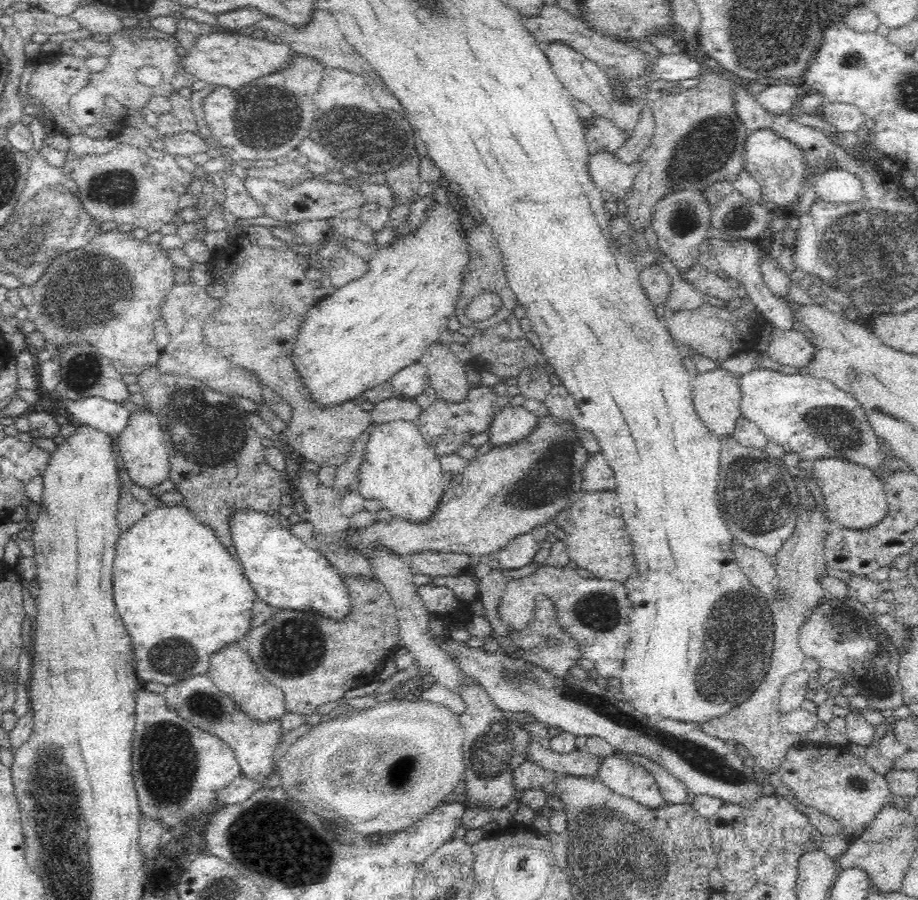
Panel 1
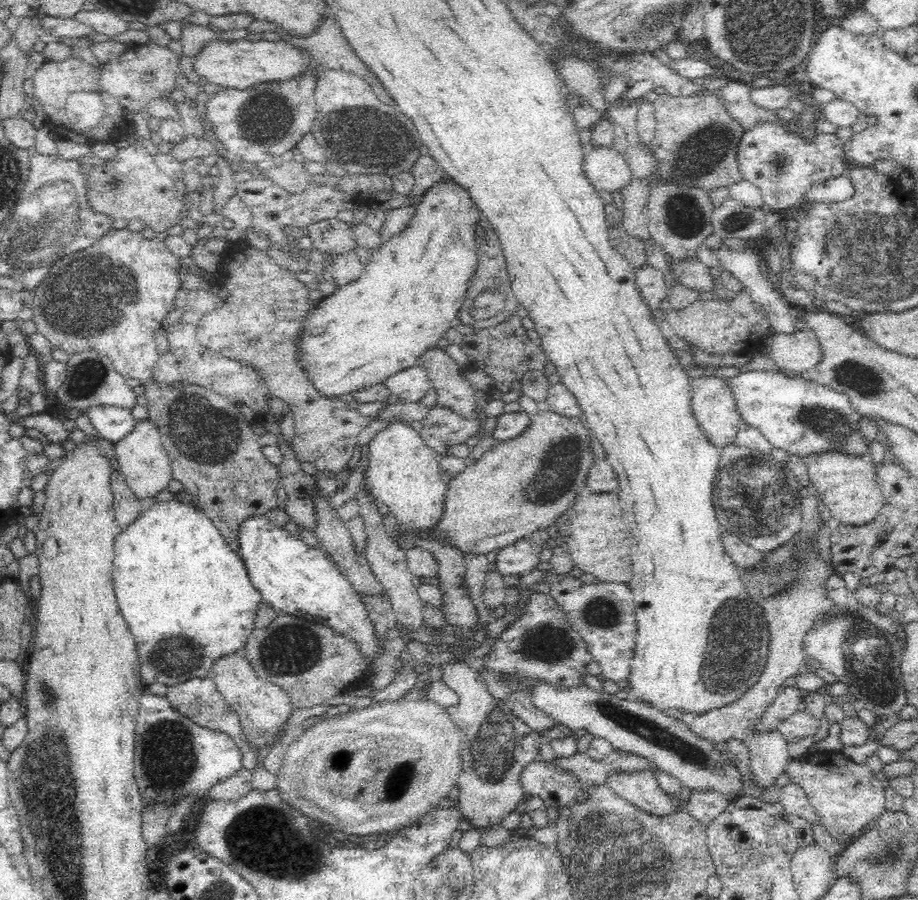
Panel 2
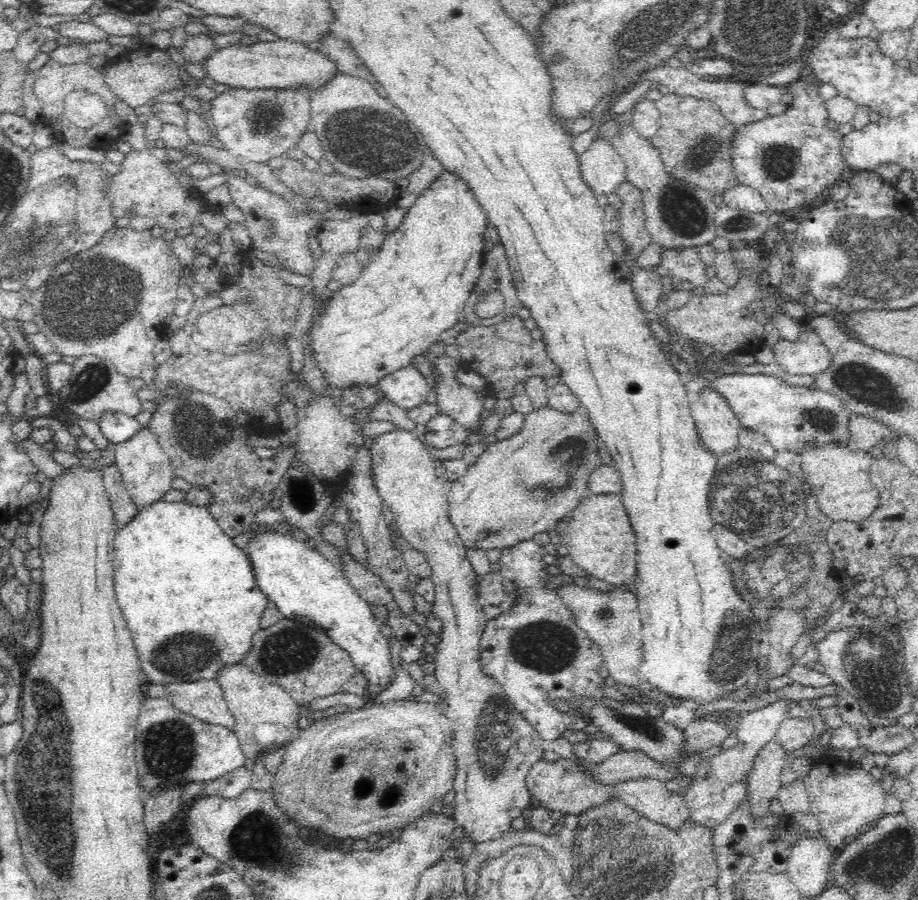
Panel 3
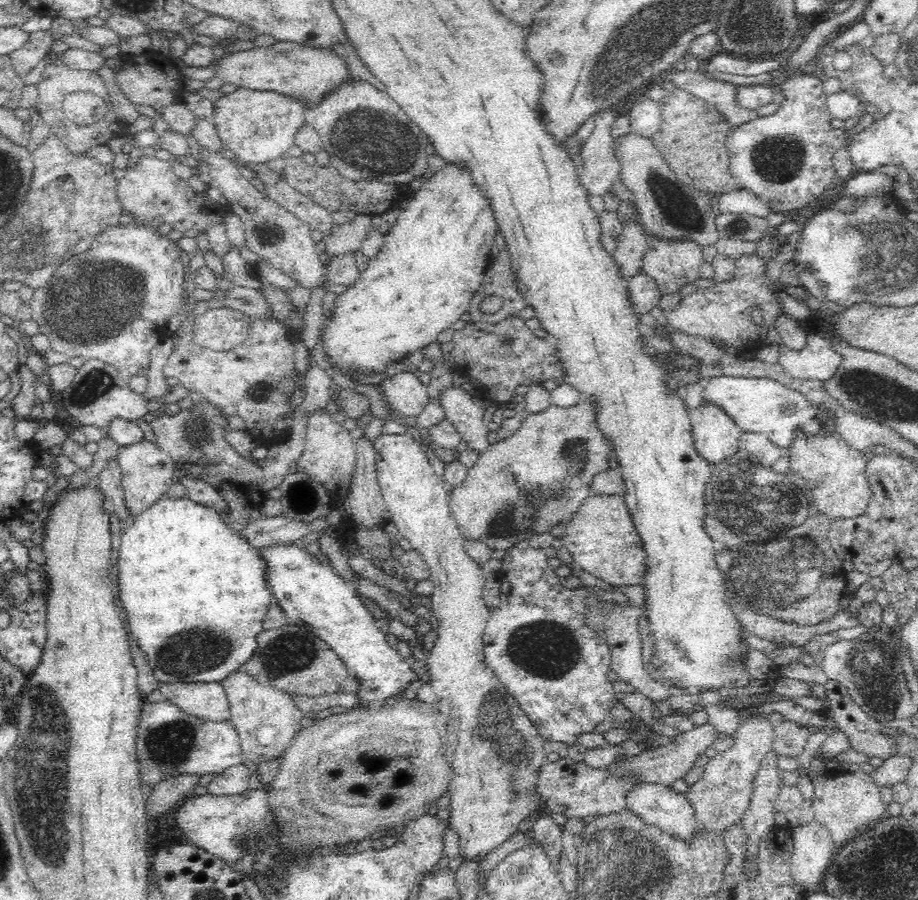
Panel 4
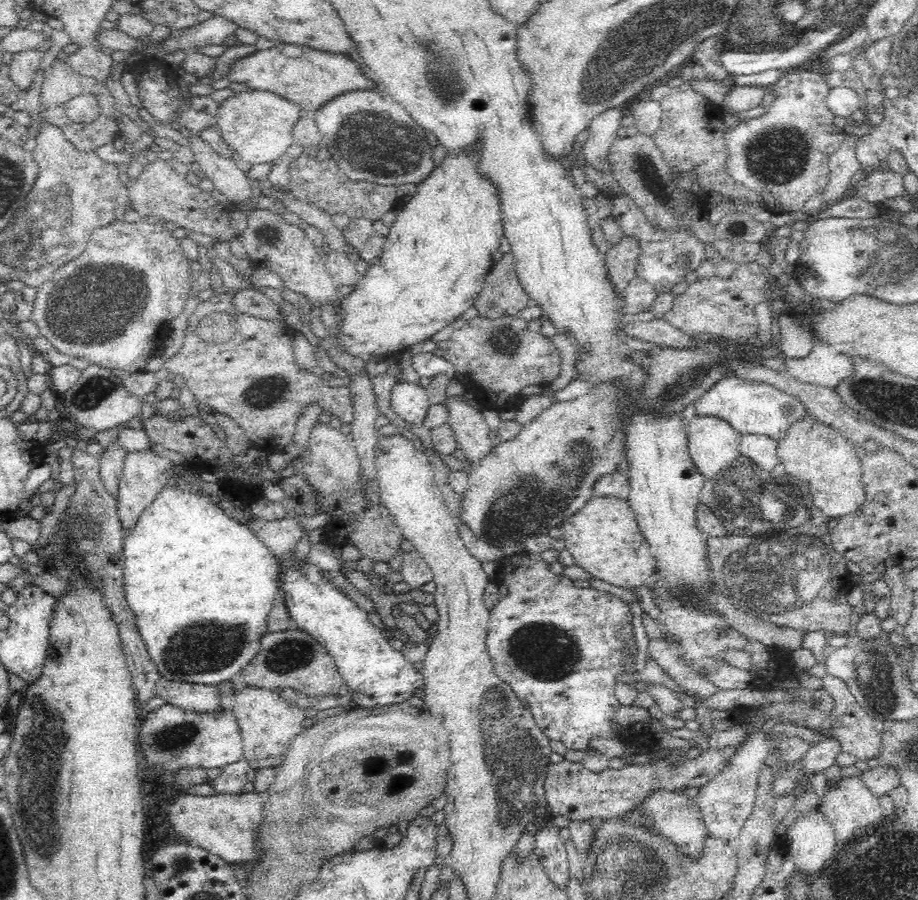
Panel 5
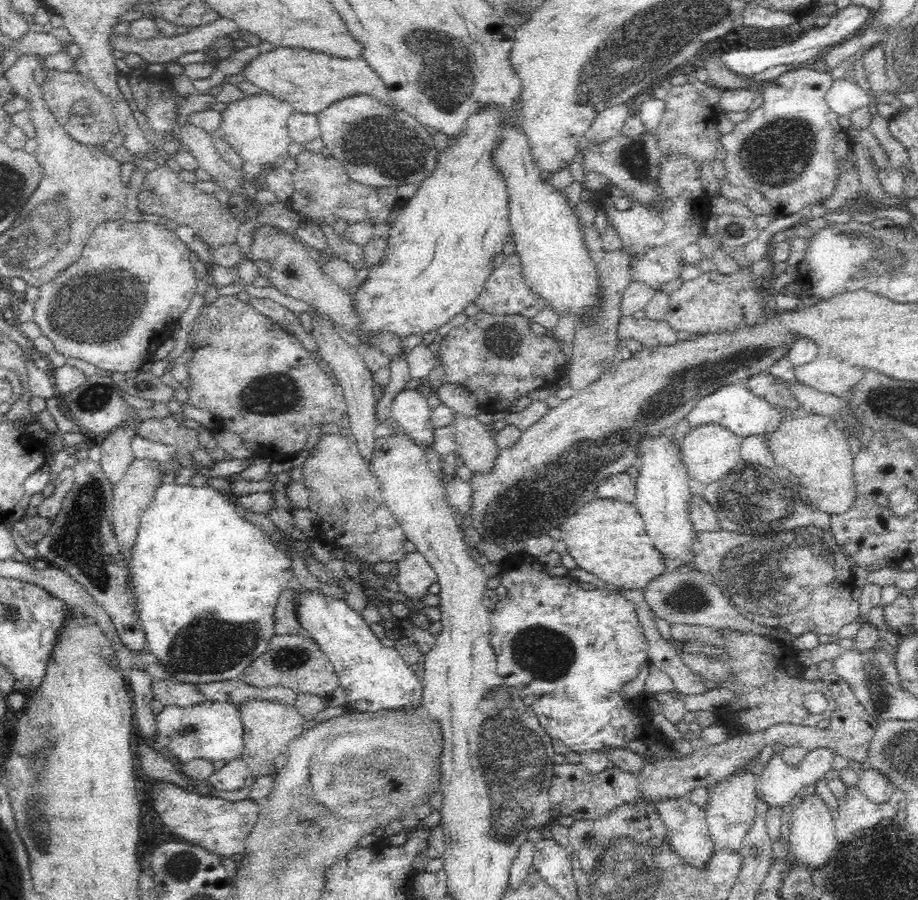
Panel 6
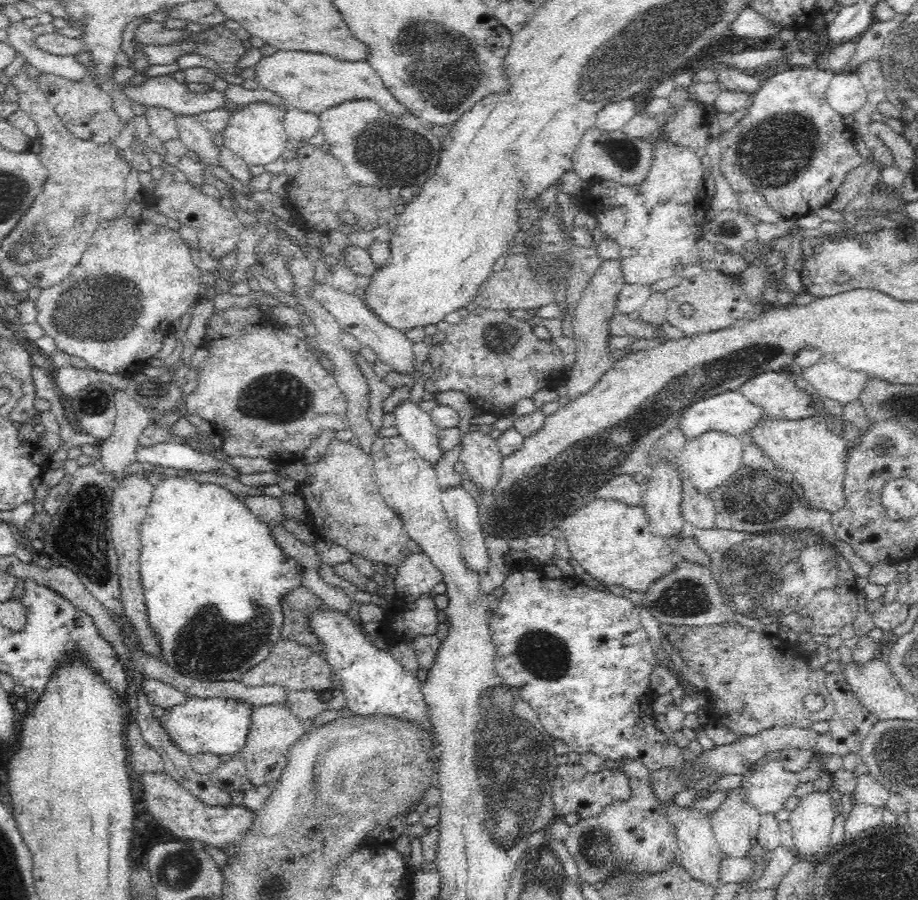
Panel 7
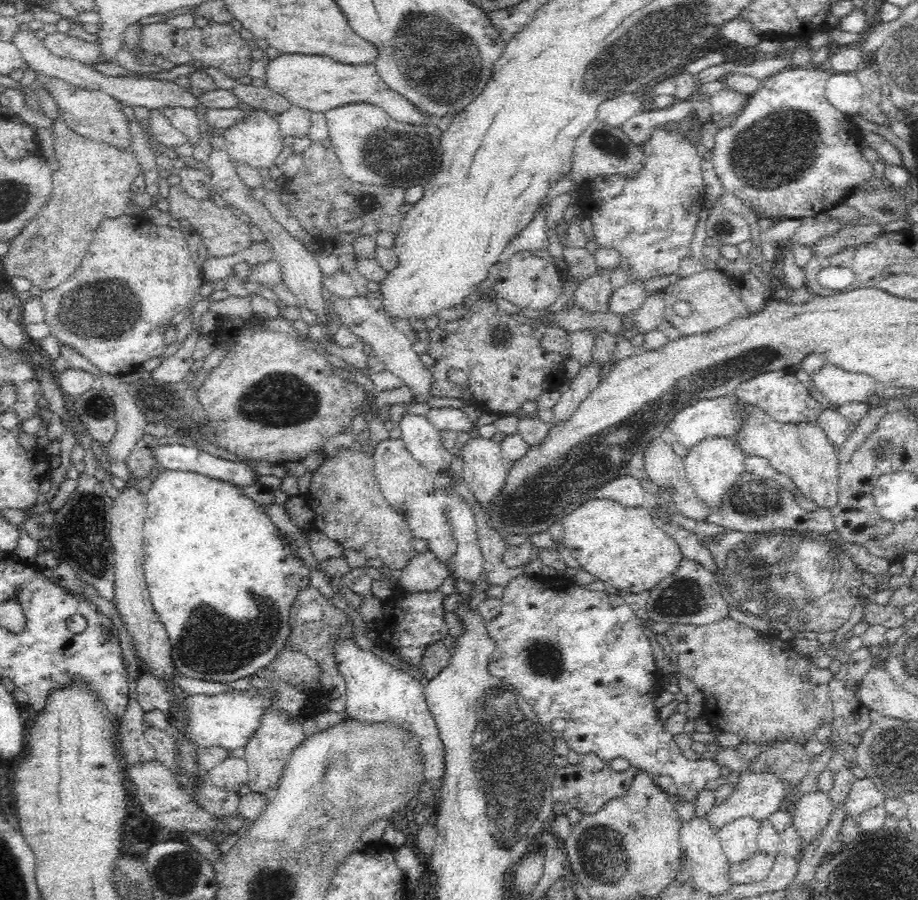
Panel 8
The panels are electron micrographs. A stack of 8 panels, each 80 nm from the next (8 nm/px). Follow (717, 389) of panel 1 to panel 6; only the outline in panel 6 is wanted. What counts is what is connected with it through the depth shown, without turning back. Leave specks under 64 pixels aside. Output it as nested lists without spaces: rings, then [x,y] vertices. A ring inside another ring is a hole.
[[[714,422],[691,428],[681,444],[681,455],[692,481],[708,486],[716,480],[720,480],[724,474],[728,474],[741,459],[742,439],[726,427]]]

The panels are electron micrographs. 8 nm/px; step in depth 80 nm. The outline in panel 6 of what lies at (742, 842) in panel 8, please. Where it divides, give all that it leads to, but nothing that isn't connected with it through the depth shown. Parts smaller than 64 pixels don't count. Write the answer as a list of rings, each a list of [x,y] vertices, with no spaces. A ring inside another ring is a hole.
[[[759,756],[752,757],[745,765],[742,765],[735,773],[725,779],[712,782],[708,786],[708,804],[706,804],[706,823],[709,826],[709,833],[716,849],[728,849],[739,852],[742,846],[744,835],[751,829],[756,820],[756,780],[758,775],[750,772],[746,766],[752,766],[759,761]]]

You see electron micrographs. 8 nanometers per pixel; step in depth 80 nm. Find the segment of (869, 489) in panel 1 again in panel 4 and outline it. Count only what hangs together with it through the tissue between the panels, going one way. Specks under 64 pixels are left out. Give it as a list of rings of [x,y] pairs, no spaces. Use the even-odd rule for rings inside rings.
[[[798,432],[792,446],[785,450],[790,458],[789,470],[806,480],[805,494],[812,496],[816,508],[830,519],[854,518],[864,514],[872,488],[866,476],[869,455],[848,446],[838,434]]]

